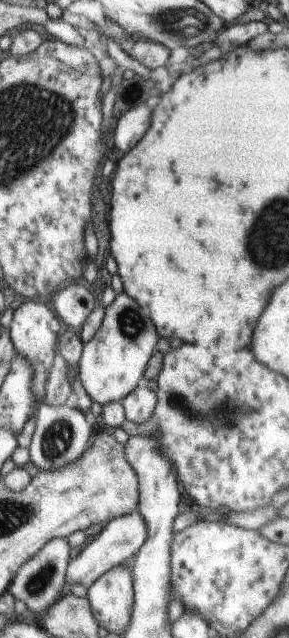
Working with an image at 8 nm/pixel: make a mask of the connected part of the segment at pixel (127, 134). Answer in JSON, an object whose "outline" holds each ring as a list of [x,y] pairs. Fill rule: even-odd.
{"outline":[[[146,104],[127,112],[117,124],[117,128],[112,131],[111,145],[123,154],[133,150],[149,130],[149,120],[151,120],[151,108]]]}

